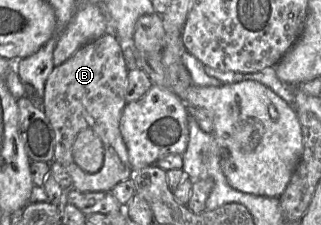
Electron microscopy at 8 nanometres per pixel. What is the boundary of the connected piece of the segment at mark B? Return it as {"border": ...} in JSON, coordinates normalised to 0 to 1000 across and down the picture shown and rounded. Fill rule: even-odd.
{"border":[[[327,147],[240,222],[212,267],[171,293],[140,369],[134,493],[171,596],[168,716],[181,720],[218,778],[224,836],[252,853],[346,849],[368,813],[405,791],[411,738],[402,720],[396,653],[374,587],[374,529],[393,467],[399,302],[380,213],[352,147]],[[287,573],[315,618],[324,658],[321,733],[296,769],[259,760],[231,716],[224,653],[243,591]]]}

